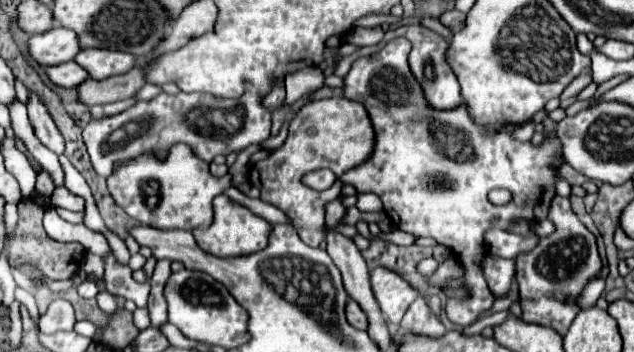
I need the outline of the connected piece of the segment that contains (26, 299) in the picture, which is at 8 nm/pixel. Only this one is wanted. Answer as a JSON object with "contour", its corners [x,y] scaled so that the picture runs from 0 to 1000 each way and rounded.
{"contour":[[[28,815],[28,827],[25,827],[25,849],[28,849],[41,878],[44,878],[44,889],[47,889],[50,912],[54,912],[54,918],[60,918],[63,889],[60,889],[60,878],[57,878],[57,855],[54,855],[54,844],[50,844],[44,827],[38,827],[38,821],[32,821],[32,815]]]}

